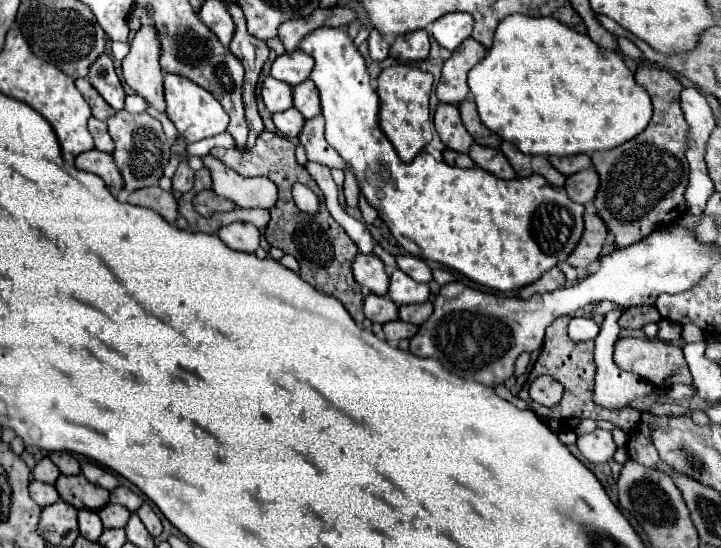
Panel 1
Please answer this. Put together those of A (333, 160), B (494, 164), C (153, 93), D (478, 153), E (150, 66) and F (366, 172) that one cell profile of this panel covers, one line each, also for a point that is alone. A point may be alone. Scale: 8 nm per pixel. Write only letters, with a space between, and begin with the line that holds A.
A
B D
C E
F

